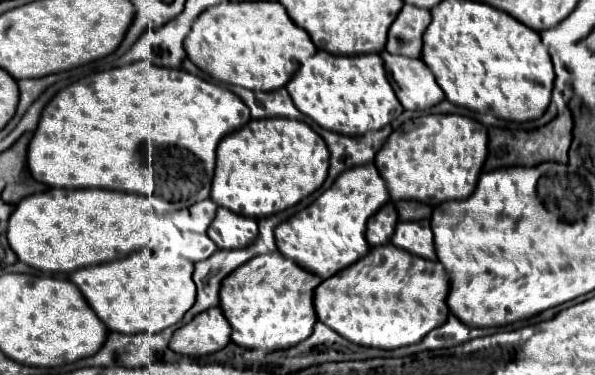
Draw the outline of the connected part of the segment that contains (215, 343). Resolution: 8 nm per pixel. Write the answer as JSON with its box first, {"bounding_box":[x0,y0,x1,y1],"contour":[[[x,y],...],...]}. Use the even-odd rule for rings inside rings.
{"bounding_box":[171,306,229,356],"contour":[[[213,306],[211,310],[197,314],[187,328],[177,330],[171,346],[175,348],[175,344],[189,344],[189,356],[205,356],[223,350],[229,344],[229,336],[229,322],[223,318],[221,308]]]}

